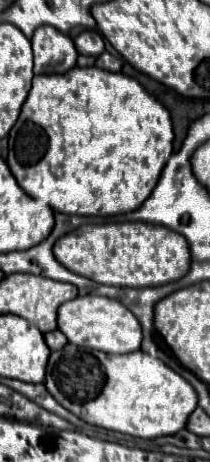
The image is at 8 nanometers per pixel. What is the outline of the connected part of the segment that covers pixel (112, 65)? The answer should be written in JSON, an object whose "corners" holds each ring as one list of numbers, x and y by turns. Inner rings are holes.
{"corners":[[101,53,101,55,97,57,97,67,105,69,105,71,121,71,123,61,117,59,117,57,113,57,111,53]]}

